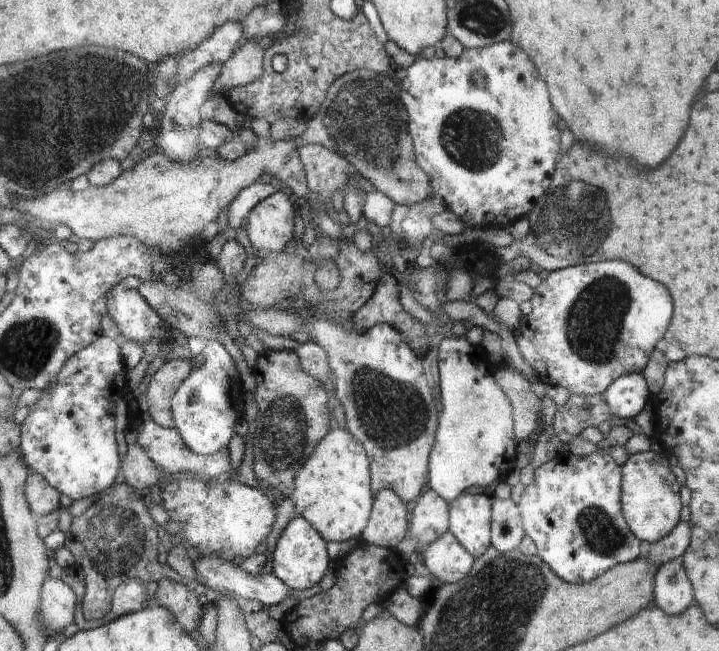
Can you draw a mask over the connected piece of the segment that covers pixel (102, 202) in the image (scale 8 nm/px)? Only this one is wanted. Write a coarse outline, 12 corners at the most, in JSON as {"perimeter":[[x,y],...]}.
{"perimeter":[[266,120],[236,161],[155,153],[110,185],[59,187],[14,208],[95,244],[164,250],[216,221],[265,172],[316,210],[294,142]]}

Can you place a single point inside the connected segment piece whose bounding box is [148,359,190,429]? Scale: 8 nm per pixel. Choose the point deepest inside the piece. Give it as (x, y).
(165, 383)

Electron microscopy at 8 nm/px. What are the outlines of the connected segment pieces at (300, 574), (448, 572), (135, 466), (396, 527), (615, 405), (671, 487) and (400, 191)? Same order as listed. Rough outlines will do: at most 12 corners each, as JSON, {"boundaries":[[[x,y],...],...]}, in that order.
{"boundaries":[[[302,516],[279,537],[272,573],[288,589],[312,588],[330,562]],[[452,532],[420,551],[430,576],[444,583],[468,574],[474,556]],[[129,446],[124,481],[143,493],[166,478],[144,446]],[[378,492],[364,531],[368,544],[394,548],[406,534],[406,506]],[[642,373],[614,380],[604,393],[609,412],[641,414],[648,402]],[[651,449],[622,465],[629,528],[650,544],[678,524],[670,461]],[[339,78],[303,143],[396,205],[430,198],[394,78]]]}

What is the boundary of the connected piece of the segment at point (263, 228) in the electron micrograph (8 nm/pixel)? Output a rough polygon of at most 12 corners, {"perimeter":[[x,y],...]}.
{"perimeter":[[278,191],[243,229],[261,254],[282,253],[294,232],[291,198]]}

